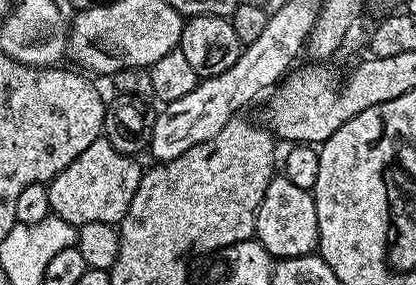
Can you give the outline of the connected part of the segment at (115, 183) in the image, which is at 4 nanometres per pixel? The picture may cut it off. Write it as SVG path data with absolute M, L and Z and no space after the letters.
M104 136L97 138L48 183L50 211L76 227L96 222L121 223L131 200L135 200L143 173L137 161L136 157L115 152Z

